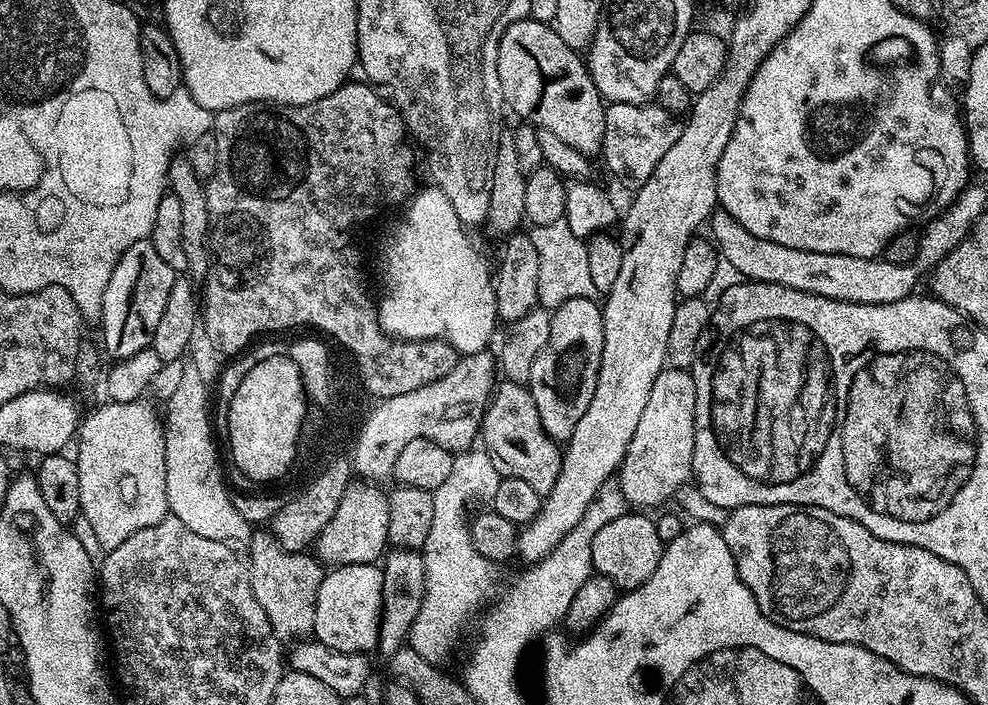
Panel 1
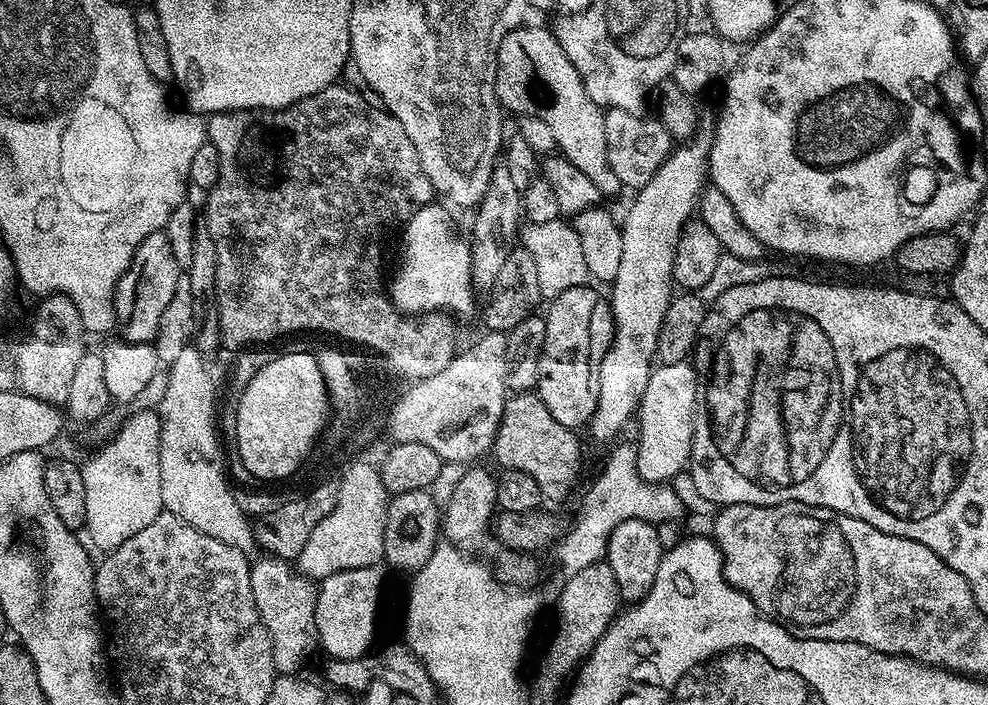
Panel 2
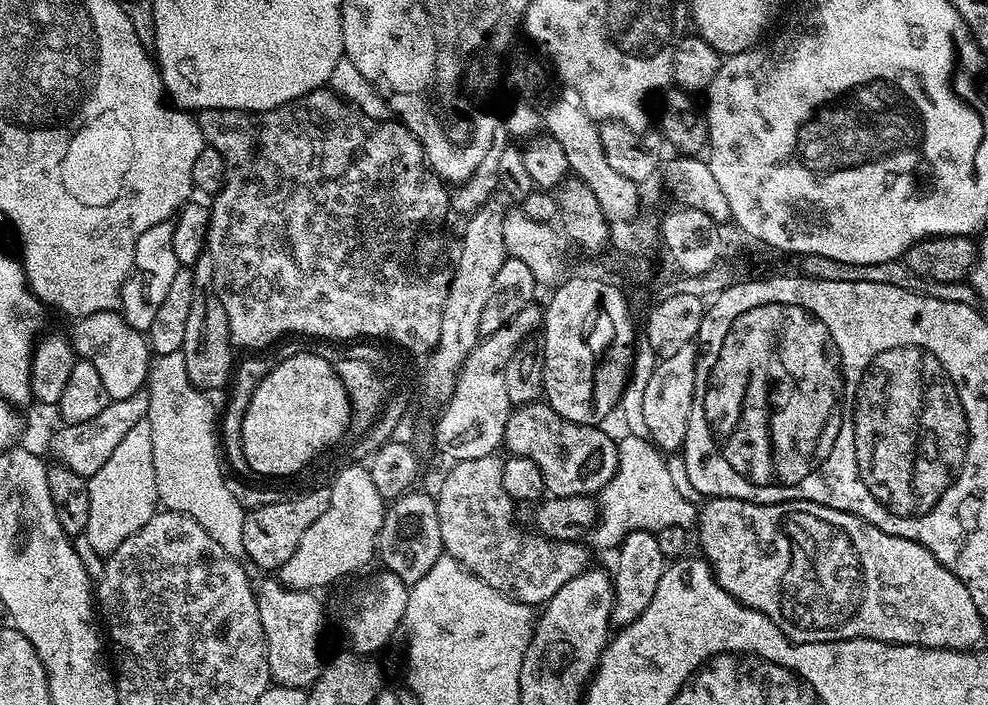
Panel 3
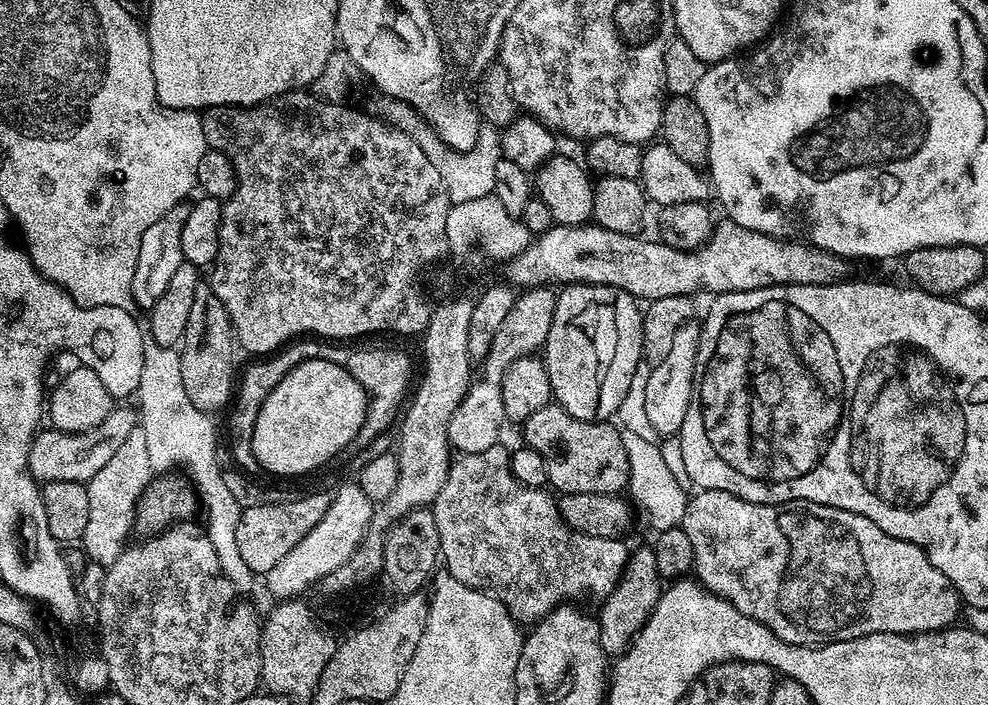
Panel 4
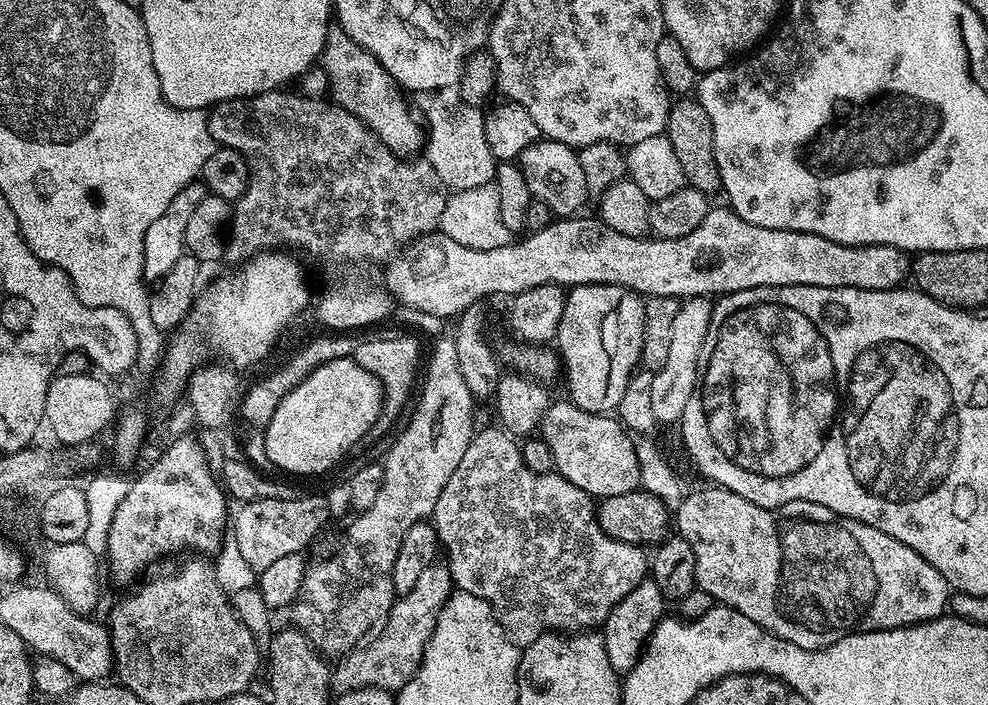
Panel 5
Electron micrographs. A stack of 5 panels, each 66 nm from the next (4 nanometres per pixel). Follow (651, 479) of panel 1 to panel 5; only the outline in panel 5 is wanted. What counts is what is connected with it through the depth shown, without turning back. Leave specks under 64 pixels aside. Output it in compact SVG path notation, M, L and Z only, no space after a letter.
M693 296L685 299L680 305L670 337L670 354L666 357L666 366L655 373L650 384L651 409L657 425L675 425L686 414L686 406L690 403L690 394L696 389L696 371L698 358L702 354L704 339L712 321L711 299Z

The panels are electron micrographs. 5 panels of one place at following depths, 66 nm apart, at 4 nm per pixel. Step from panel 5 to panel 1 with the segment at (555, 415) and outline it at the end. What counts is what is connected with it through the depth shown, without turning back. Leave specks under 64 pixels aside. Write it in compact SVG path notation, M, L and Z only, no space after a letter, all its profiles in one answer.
M512 380L497 383L480 424L479 439L484 452L490 454L490 462L494 462L501 478L522 478L522 482L529 484L533 490L538 490L542 498L550 490L554 490L554 482L558 482L558 474L564 461L562 448L546 434L542 418L538 414L538 406L534 406L534 398L525 385L516 384Z

